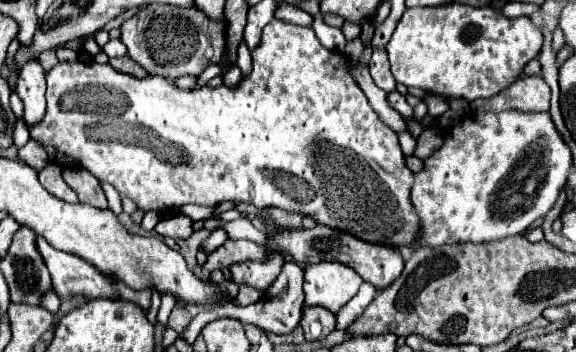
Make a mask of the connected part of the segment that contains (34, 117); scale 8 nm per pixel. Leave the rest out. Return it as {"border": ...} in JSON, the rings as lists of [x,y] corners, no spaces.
{"border":[[[28,61],[22,65],[22,71],[18,73],[16,93],[24,103],[24,123],[26,127],[38,125],[46,115],[46,79],[44,69],[38,61]]]}

